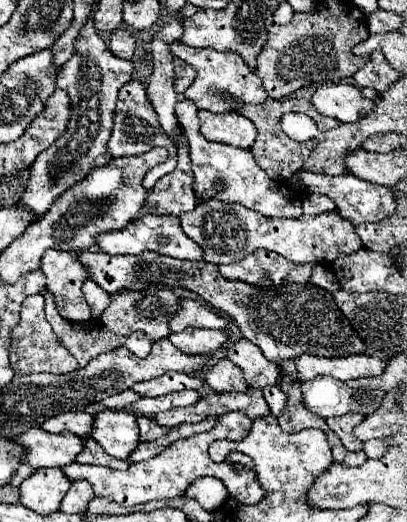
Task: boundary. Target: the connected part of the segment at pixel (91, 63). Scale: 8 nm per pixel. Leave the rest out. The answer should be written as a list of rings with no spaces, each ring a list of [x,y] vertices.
[[[92,17],[84,25],[80,37],[76,39],[74,57],[62,67],[56,85],[64,89],[70,97],[70,123],[64,135],[54,141],[46,151],[42,151],[30,167],[30,177],[24,195],[20,197],[20,205],[36,217],[42,217],[52,201],[60,197],[66,189],[82,181],[92,167],[106,165],[112,157],[108,153],[108,139],[112,131],[112,115],[116,107],[118,89],[132,79],[134,65],[132,61],[124,61],[114,57],[106,43],[94,29]]]

